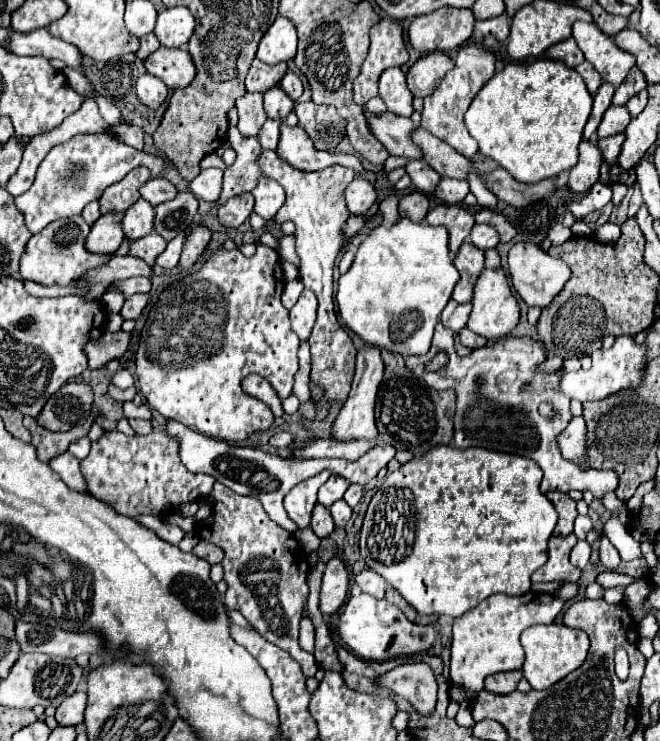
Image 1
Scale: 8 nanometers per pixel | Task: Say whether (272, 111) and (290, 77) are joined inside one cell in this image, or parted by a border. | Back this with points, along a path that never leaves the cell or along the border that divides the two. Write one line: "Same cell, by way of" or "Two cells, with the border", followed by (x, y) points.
Two cells, with the border (279, 85), (289, 95), (289, 98), (295, 101)

